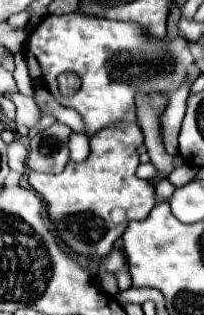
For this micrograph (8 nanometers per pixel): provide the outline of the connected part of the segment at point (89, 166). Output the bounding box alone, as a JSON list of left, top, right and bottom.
[28,121,156,259]

